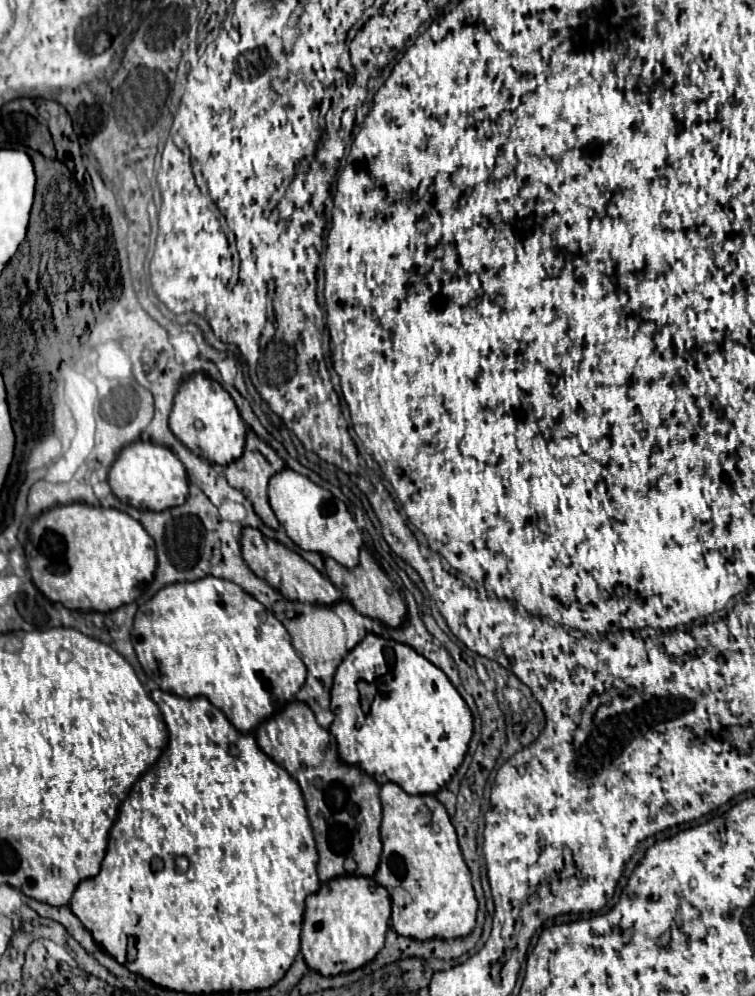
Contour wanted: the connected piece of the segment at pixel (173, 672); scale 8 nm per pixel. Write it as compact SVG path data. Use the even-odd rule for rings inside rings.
M214 576L194 582L176 582L174 586L158 590L136 612L132 644L144 672L160 690L180 698L208 698L244 734L274 716L286 702L292 702L306 680L306 666L294 652L290 634L282 622L238 584Z

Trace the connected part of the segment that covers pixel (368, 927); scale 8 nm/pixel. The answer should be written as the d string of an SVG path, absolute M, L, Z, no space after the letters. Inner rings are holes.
M346 874L324 882L318 892L306 898L306 912L302 924L302 954L308 968L320 972L322 976L338 976L356 970L370 962L384 946L384 934L390 924L390 896L384 886L378 886L372 878Z

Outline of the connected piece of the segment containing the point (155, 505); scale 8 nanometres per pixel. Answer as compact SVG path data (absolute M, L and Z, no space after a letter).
M136 440L122 448L108 472L108 482L114 496L138 510L160 512L172 506L180 506L188 496L188 478L180 458L170 448L144 440Z

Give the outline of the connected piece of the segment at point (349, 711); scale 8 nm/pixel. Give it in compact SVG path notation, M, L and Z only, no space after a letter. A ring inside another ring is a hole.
M366 634L340 662L330 698L334 712L330 732L338 742L342 762L358 766L378 784L396 782L408 794L436 794L466 756L472 738L468 704L440 668L406 644ZM376 678L382 682L370 710L364 712L358 682Z

